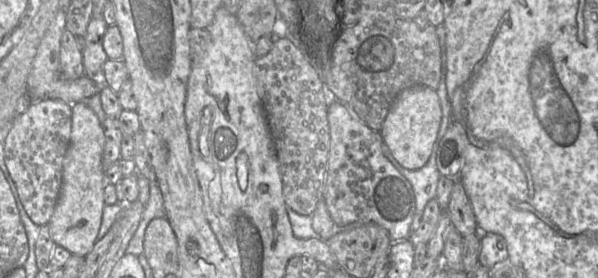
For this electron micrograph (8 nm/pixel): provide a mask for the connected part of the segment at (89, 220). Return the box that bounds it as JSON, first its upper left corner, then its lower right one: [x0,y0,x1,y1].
[47,101,109,256]

